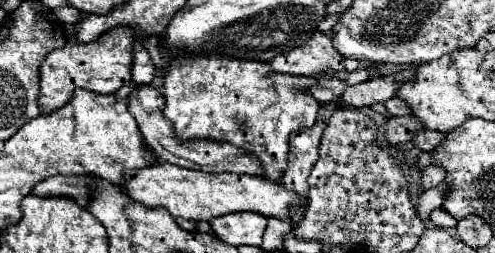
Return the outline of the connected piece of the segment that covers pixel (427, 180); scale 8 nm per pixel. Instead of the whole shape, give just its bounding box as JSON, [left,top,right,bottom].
[421,164,447,188]

